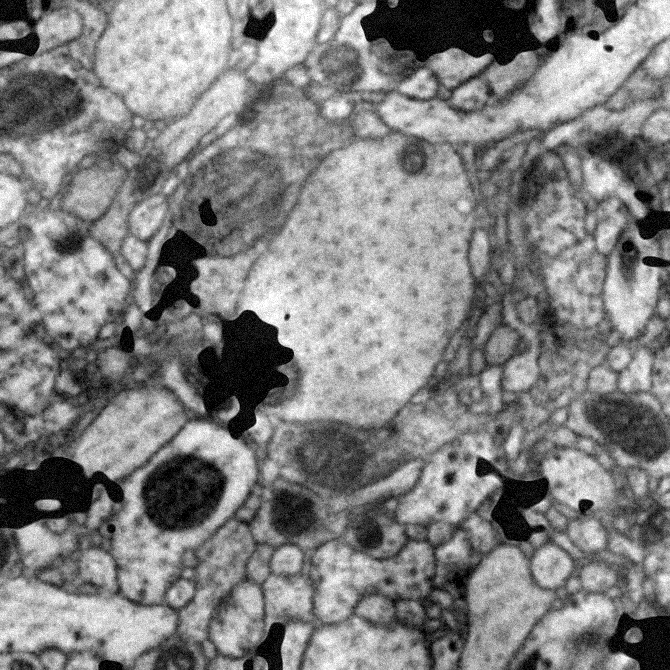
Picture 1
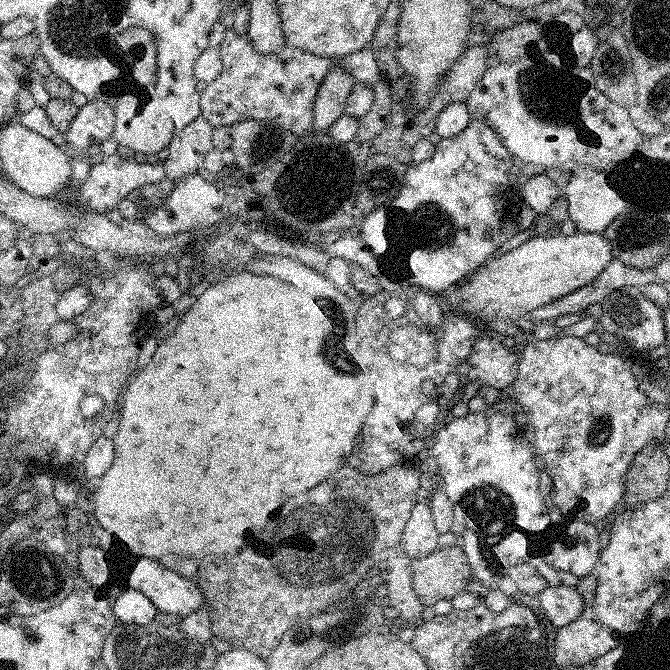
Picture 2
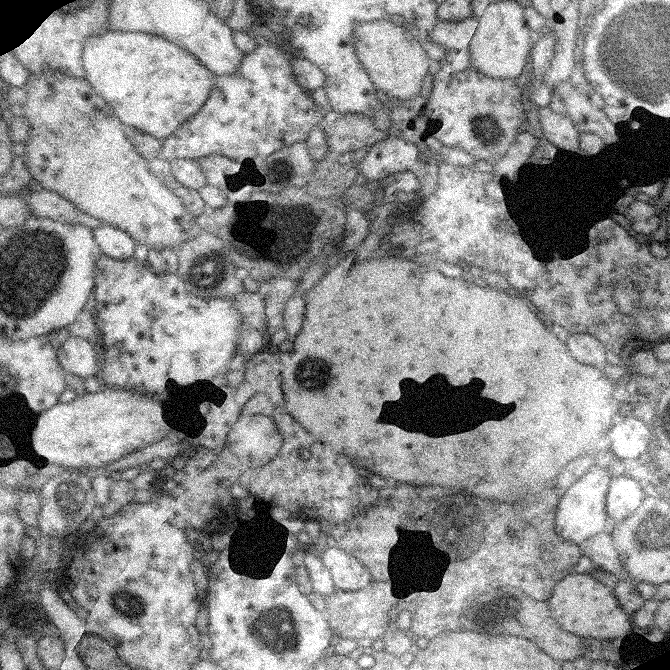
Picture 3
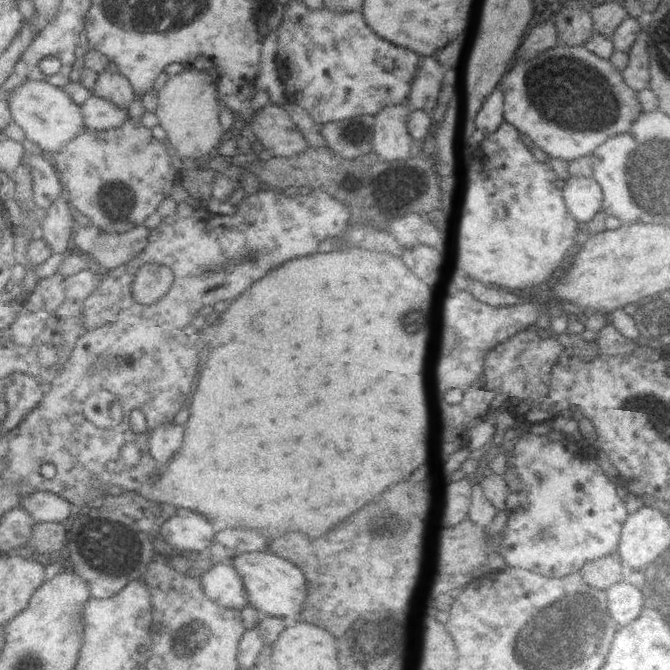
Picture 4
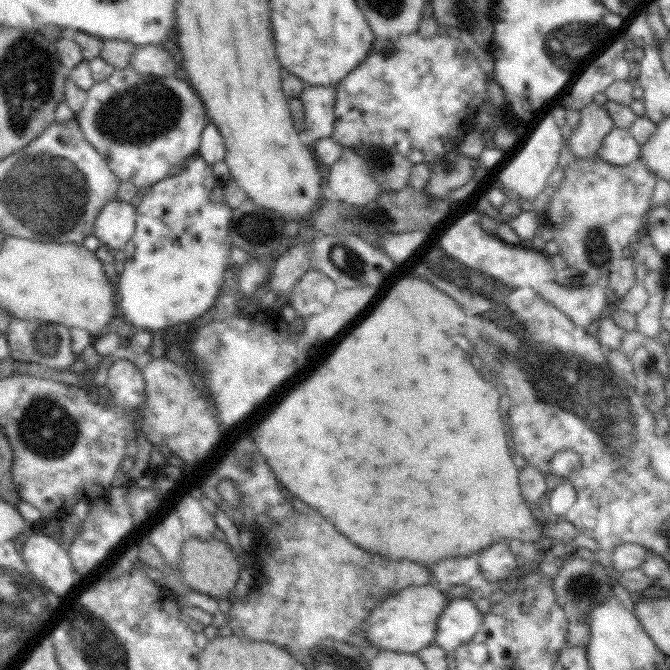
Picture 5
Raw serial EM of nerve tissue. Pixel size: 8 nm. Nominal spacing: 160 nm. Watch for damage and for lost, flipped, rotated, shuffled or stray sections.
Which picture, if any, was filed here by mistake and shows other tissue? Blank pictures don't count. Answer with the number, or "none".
none

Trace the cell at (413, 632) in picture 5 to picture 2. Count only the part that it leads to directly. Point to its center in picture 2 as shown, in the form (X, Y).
(172, 595)

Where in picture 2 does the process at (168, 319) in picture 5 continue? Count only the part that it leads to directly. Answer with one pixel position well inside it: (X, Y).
(455, 211)

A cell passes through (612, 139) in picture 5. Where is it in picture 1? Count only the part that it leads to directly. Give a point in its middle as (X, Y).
(550, 566)

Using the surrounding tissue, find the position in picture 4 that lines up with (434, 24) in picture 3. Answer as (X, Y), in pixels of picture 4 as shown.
(135, 89)

